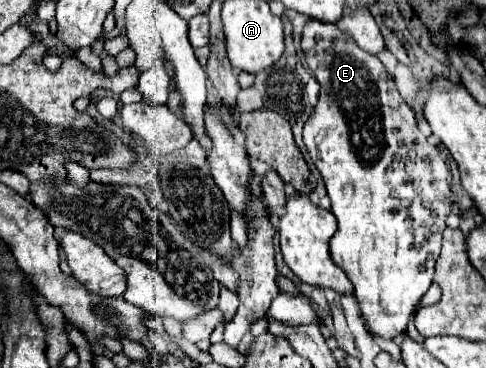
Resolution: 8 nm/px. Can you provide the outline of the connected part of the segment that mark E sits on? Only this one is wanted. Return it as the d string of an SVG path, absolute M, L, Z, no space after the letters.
M308 20L304 34L302 34L302 52L306 56L306 62L312 70L312 74L316 76L318 84L320 84L320 100L314 108L314 114L310 116L310 120L304 126L304 144L308 148L308 154L312 158L312 162L316 164L318 172L322 174L324 186L328 190L328 196L332 200L332 212L338 218L338 230L330 240L330 256L332 260L346 272L348 280L354 286L354 296L360 304L360 312L366 320L366 326L370 330L372 336L384 338L384 340L394 340L398 334L406 332L406 326L410 322L410 316L416 312L422 296L426 294L426 290L432 284L432 274L434 274L434 262L438 260L440 254L440 240L442 240L442 232L446 228L446 216L452 212L452 200L450 200L450 170L446 166L446 162L442 160L440 152L436 146L428 144L428 138L418 130L416 126L416 118L412 108L404 102L404 98L400 96L400 92L396 90L394 78L388 76L384 64L376 58L366 54L364 50L360 50L356 46L356 42L352 38L348 38L348 34L342 34L338 30L336 24L324 24L324 22L316 22L316 20Z

